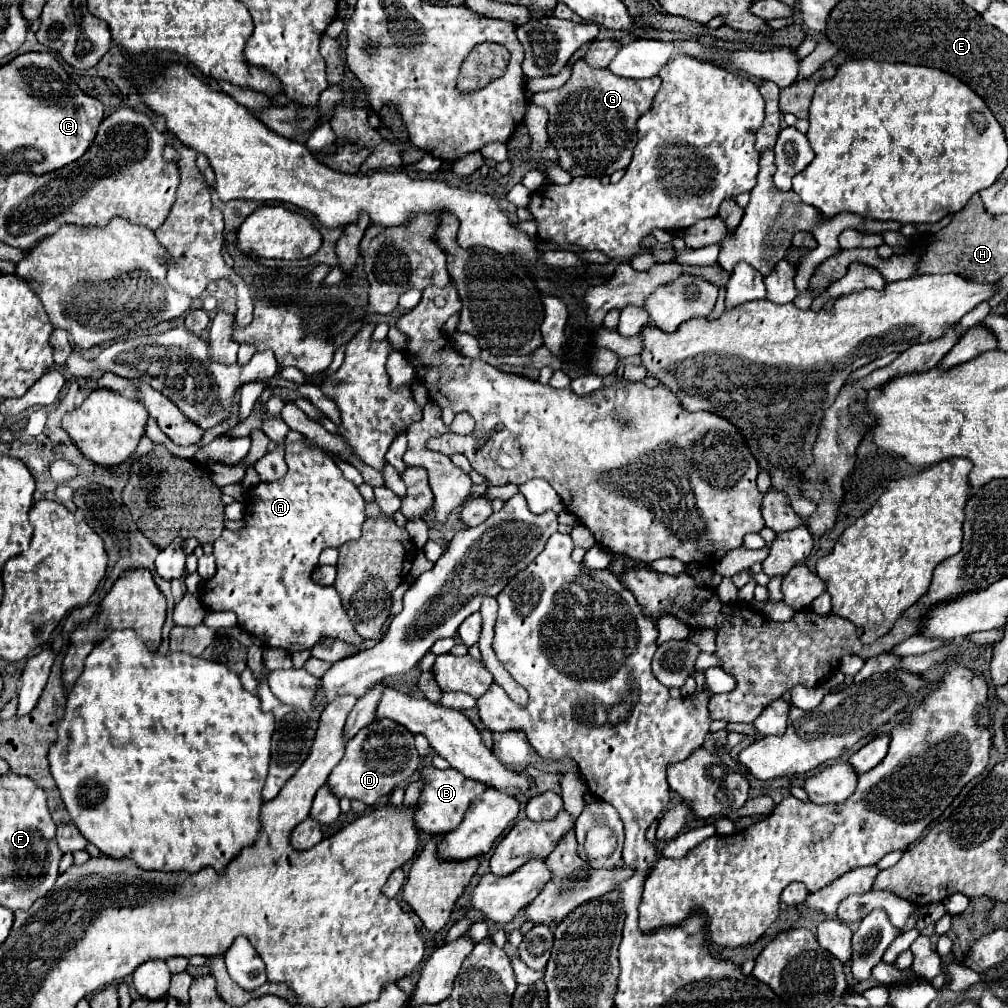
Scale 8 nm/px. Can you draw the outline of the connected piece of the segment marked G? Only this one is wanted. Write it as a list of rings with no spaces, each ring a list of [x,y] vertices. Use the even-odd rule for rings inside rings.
[[[578,59],[570,79],[560,89],[534,93],[530,103],[548,111],[548,139],[556,147],[564,171],[572,177],[586,175],[600,179],[628,167],[636,145],[636,121],[652,107],[660,83],[660,77],[618,77],[610,69],[594,69],[584,59]]]

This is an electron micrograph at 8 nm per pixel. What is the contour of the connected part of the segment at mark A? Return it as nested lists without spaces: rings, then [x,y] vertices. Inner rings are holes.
[[[290,443],[286,445],[286,465],[288,465],[288,471],[282,479],[278,481],[272,481],[272,483],[258,483],[254,489],[250,489],[246,495],[246,515],[244,515],[244,521],[246,521],[246,527],[242,531],[232,531],[224,529],[222,535],[214,541],[214,557],[216,557],[216,575],[212,579],[206,579],[200,583],[200,599],[204,603],[206,609],[210,611],[234,611],[236,617],[238,617],[238,625],[244,627],[248,633],[260,637],[264,641],[266,647],[272,647],[272,649],[284,649],[288,653],[294,653],[294,651],[304,651],[304,649],[312,649],[312,645],[320,639],[320,637],[336,637],[336,639],[344,639],[344,641],[362,641],[354,631],[352,631],[352,621],[348,619],[346,611],[342,609],[342,603],[340,603],[340,595],[336,593],[334,587],[326,587],[326,585],[318,585],[310,579],[310,573],[312,569],[318,565],[318,555],[322,549],[326,547],[340,547],[344,545],[346,541],[352,541],[356,537],[360,537],[360,531],[362,531],[362,523],[364,523],[364,499],[362,495],[358,493],[356,485],[350,483],[348,479],[344,479],[342,471],[336,467],[336,463],[332,461],[330,455],[326,455],[322,449],[318,447],[312,447],[308,443]]]

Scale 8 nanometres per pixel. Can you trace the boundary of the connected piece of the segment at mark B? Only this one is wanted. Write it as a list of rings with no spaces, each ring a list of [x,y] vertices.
[[[426,765],[420,769],[420,779],[424,781],[424,787],[420,791],[420,805],[416,809],[416,827],[422,829],[424,833],[444,833],[444,831],[454,831],[456,825],[462,823],[464,813],[468,809],[468,803],[478,797],[484,791],[484,783],[474,781],[464,777],[456,769],[438,769],[434,765]]]

